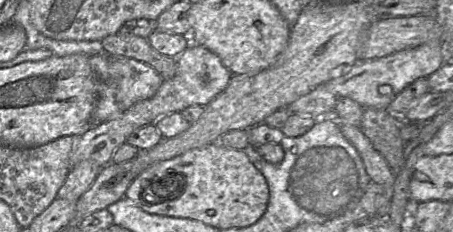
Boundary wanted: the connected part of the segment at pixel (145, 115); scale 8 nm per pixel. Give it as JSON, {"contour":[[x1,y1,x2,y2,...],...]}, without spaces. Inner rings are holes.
{"contour":[[191,43,177,56,176,63,175,75,171,79,164,80,151,98,136,102,119,118,92,126,77,137,70,154,71,168,84,160,93,161,101,167,106,166,111,163,115,150,124,144,135,130,155,123,163,115,181,112,189,106,206,106,225,90,233,76,215,53,196,43]]}

